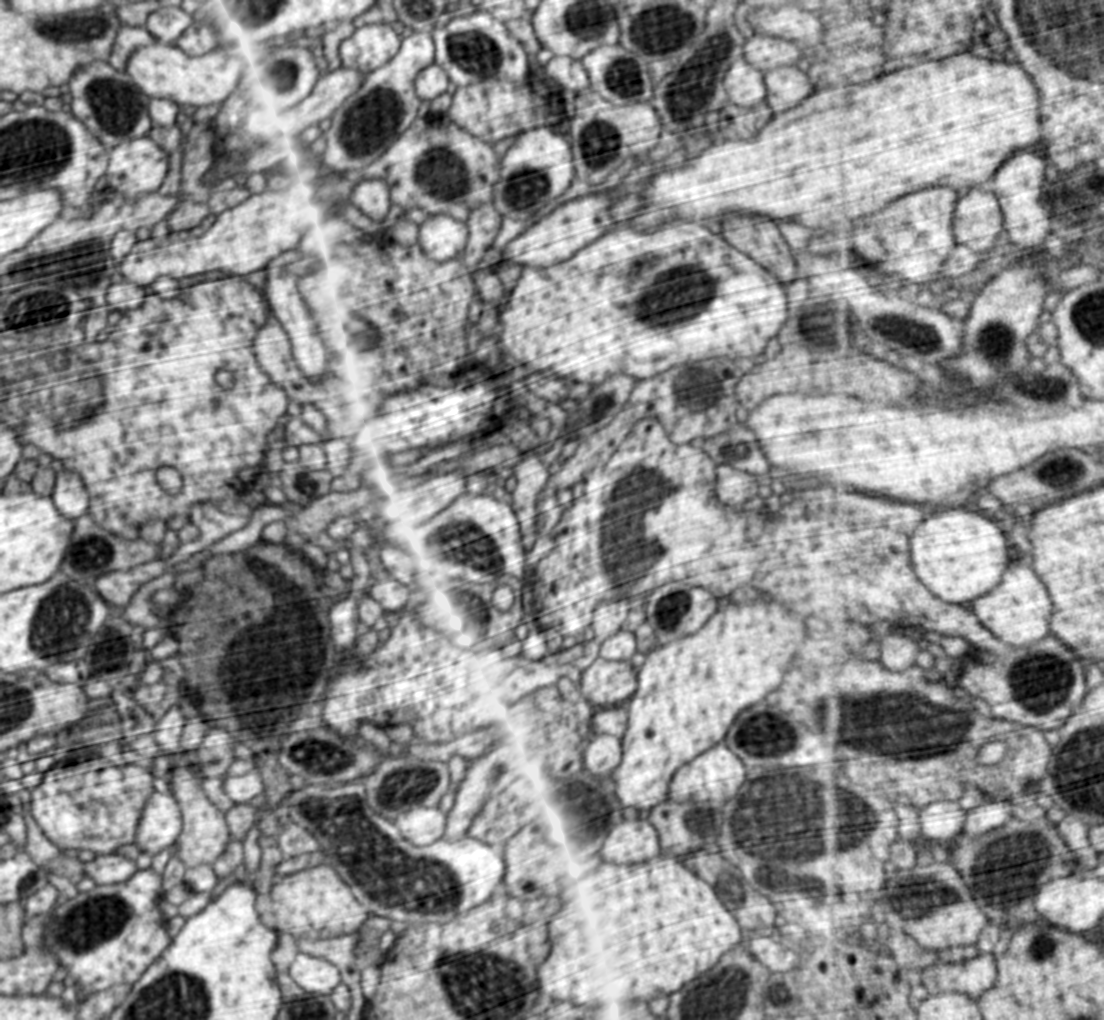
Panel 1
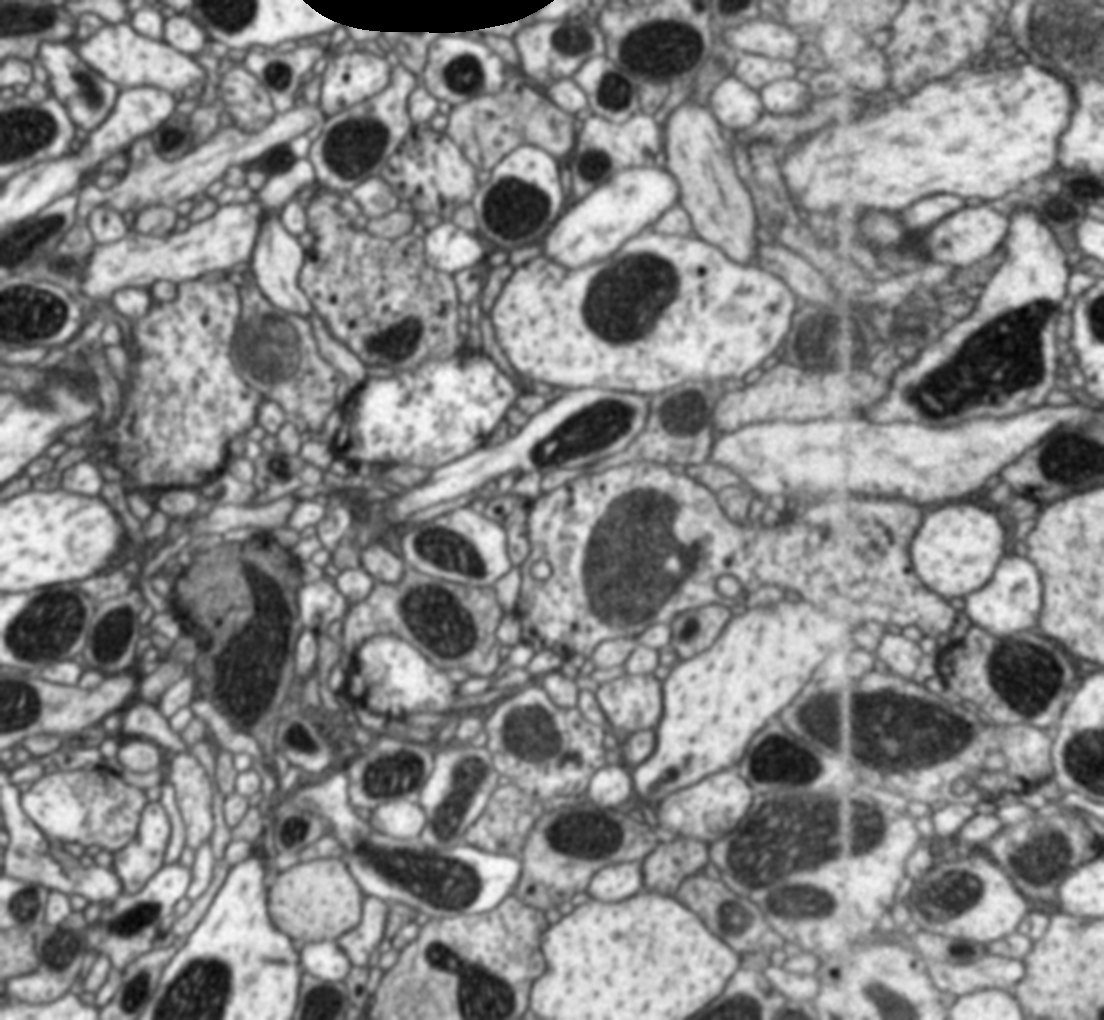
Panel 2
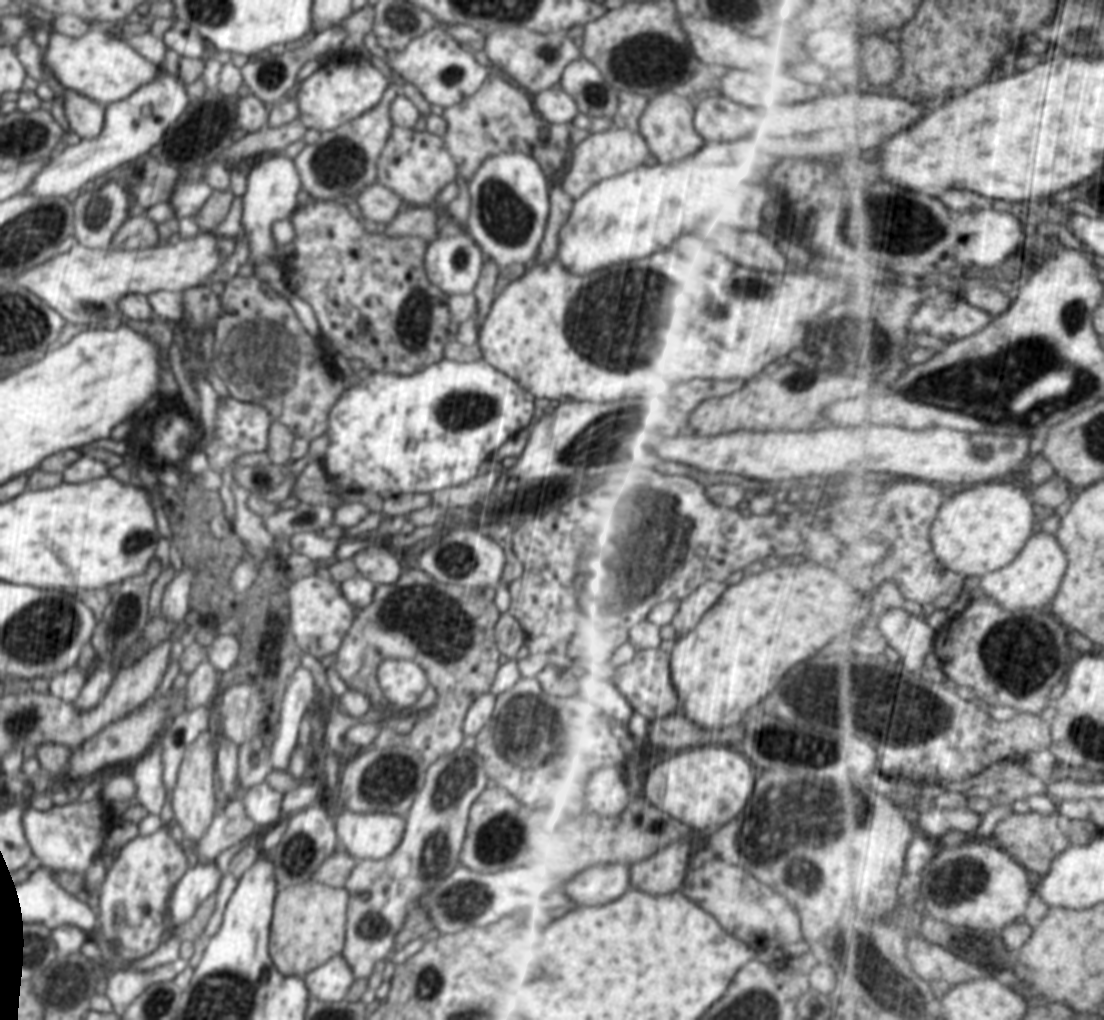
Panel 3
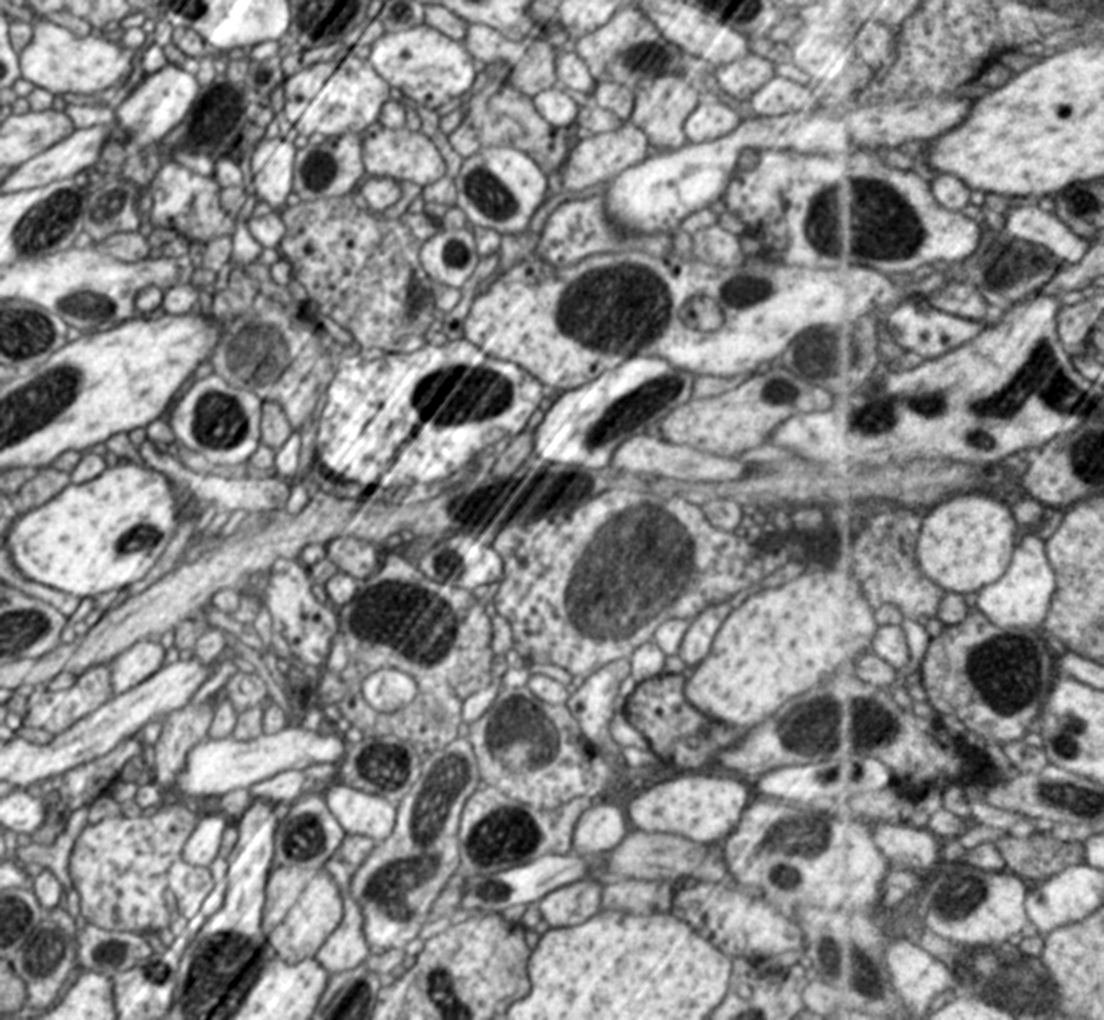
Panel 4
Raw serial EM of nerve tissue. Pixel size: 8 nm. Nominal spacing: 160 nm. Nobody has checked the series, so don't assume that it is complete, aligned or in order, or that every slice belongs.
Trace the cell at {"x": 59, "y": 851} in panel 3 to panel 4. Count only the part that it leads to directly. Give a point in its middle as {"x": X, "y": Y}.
{"x": 17, "y": 811}

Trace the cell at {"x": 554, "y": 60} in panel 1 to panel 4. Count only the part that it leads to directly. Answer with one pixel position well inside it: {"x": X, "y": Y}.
{"x": 554, "y": 105}

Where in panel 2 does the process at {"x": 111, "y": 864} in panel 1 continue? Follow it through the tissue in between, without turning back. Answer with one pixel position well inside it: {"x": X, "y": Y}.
{"x": 27, "y": 858}

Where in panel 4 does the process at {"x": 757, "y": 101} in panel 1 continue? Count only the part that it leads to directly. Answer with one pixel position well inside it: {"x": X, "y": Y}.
{"x": 712, "y": 119}

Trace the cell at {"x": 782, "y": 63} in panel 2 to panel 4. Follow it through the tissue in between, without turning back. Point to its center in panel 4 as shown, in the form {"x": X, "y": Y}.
{"x": 739, "y": 80}

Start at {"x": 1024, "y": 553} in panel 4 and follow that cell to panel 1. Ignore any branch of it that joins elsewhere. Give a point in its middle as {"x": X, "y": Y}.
{"x": 1021, "y": 612}

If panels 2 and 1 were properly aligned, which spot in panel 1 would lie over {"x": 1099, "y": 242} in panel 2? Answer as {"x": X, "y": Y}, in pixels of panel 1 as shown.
{"x": 1090, "y": 241}

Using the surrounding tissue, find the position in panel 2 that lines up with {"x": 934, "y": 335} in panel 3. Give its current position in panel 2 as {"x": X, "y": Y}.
{"x": 904, "y": 340}

